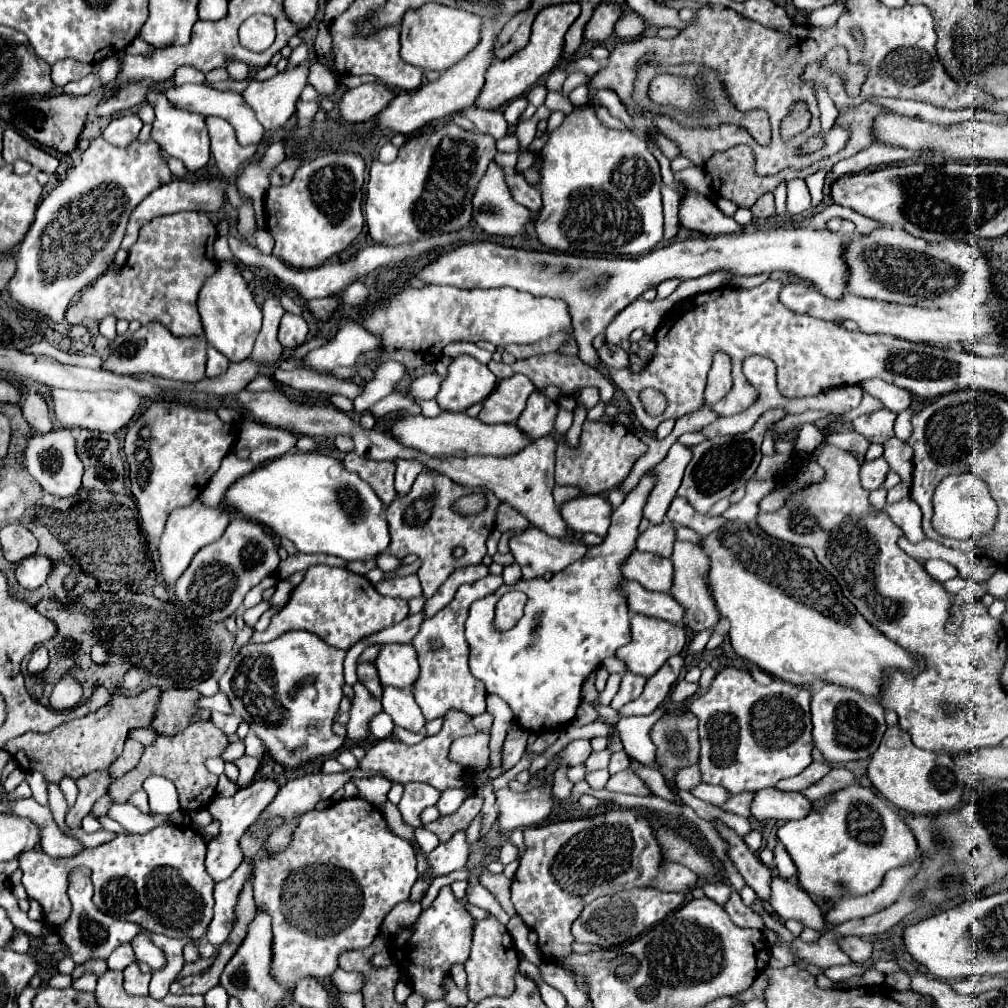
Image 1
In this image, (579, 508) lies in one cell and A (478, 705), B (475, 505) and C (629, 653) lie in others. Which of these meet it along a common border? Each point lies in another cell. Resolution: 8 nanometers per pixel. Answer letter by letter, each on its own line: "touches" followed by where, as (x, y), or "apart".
A: apart
B: apart
C: apart

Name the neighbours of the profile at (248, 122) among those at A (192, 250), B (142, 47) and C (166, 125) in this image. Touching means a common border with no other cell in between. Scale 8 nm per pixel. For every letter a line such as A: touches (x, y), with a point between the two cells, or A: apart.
A: apart
B: apart
C: touches (182, 108)

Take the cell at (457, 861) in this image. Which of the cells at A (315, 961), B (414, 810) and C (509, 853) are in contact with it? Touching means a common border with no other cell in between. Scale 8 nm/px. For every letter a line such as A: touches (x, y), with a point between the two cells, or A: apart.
A: touches (412, 886)
B: apart
C: apart

